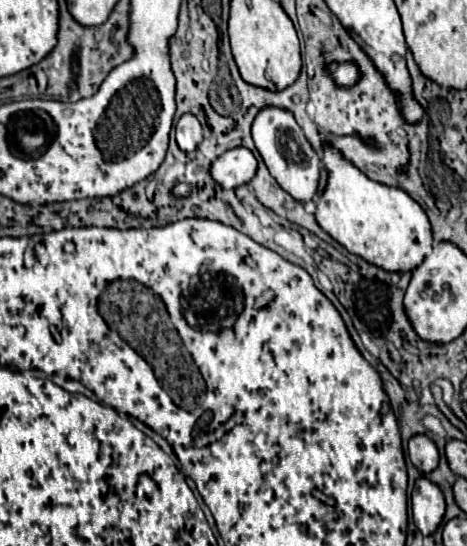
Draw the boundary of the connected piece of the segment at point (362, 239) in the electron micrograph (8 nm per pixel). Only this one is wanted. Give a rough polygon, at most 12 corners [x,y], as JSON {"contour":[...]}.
{"contour":[[328,141],[316,223],[386,271],[432,249],[422,207]]}

